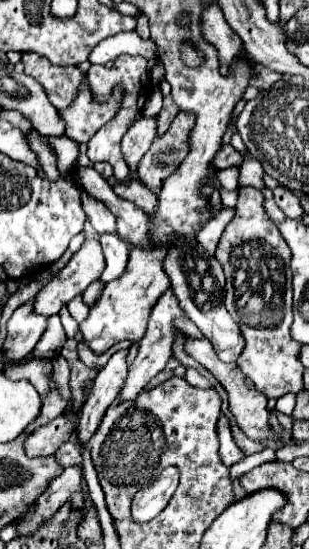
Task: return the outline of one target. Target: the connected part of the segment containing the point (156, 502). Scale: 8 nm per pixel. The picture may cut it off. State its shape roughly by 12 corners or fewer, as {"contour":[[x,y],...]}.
{"contour":[[170,465],[132,499],[132,521],[148,523],[178,489]]}

